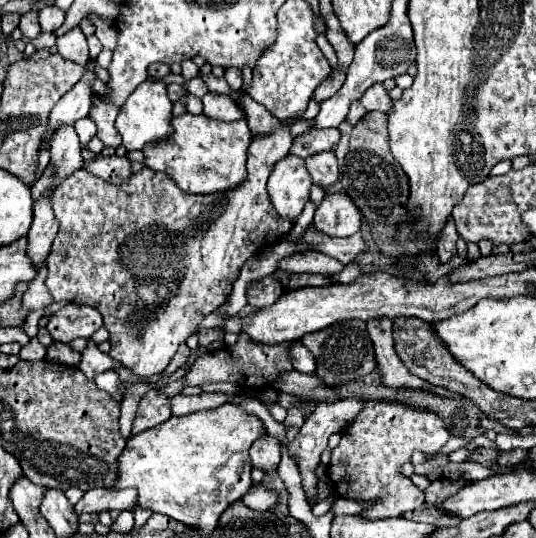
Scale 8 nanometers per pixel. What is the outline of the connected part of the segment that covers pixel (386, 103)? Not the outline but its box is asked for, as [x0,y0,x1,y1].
[360,83,392,113]

